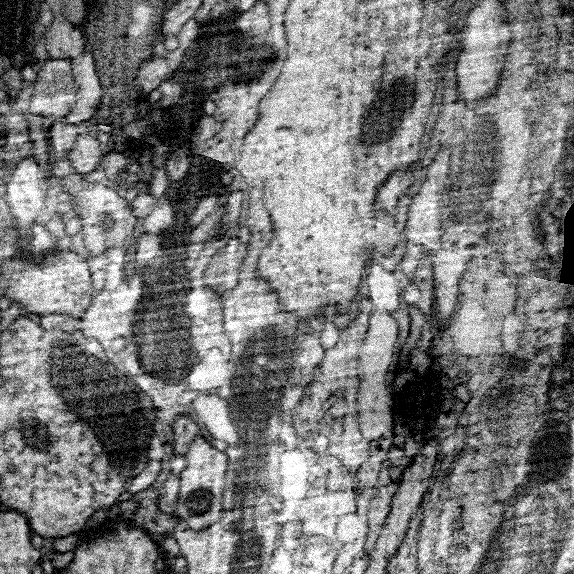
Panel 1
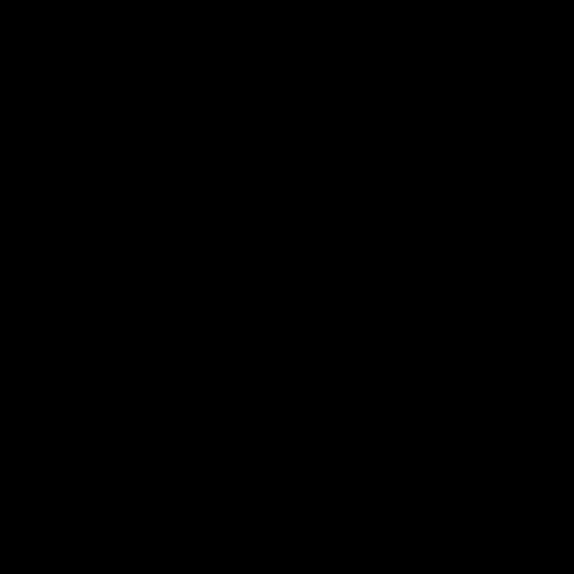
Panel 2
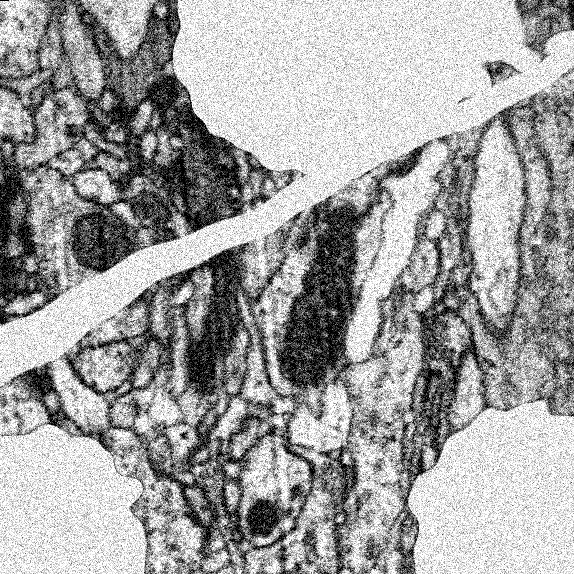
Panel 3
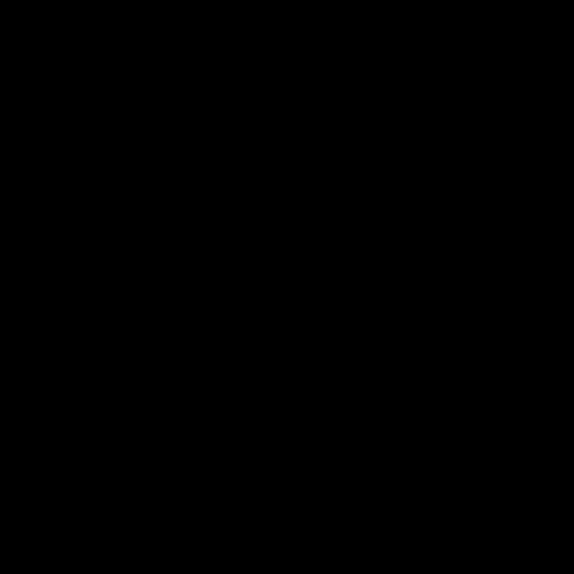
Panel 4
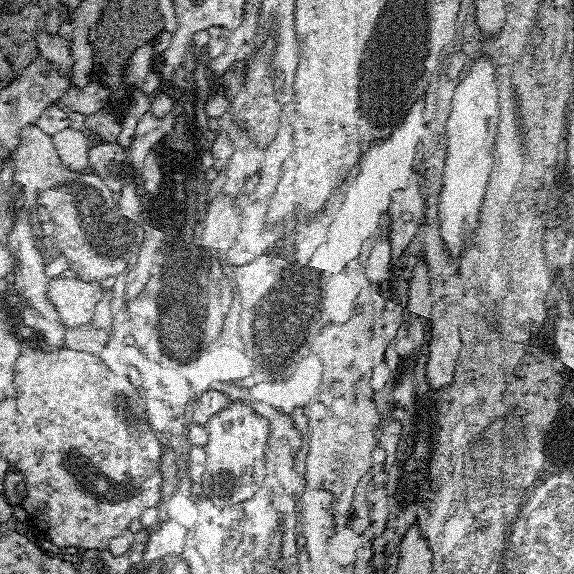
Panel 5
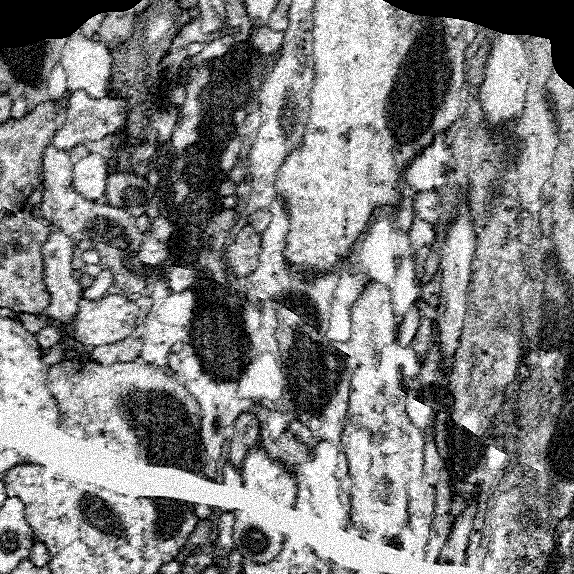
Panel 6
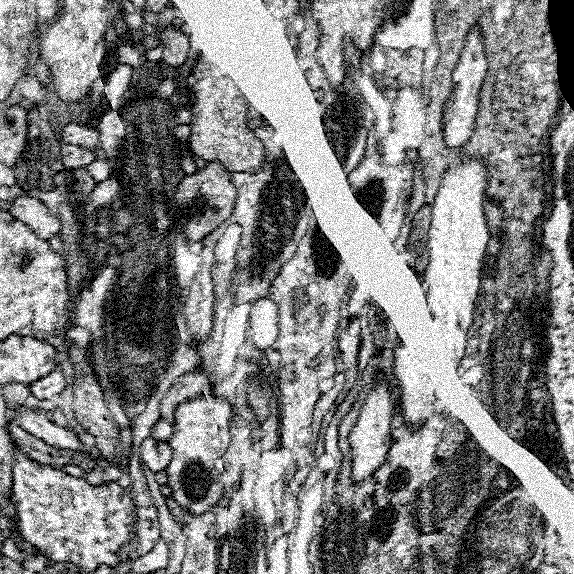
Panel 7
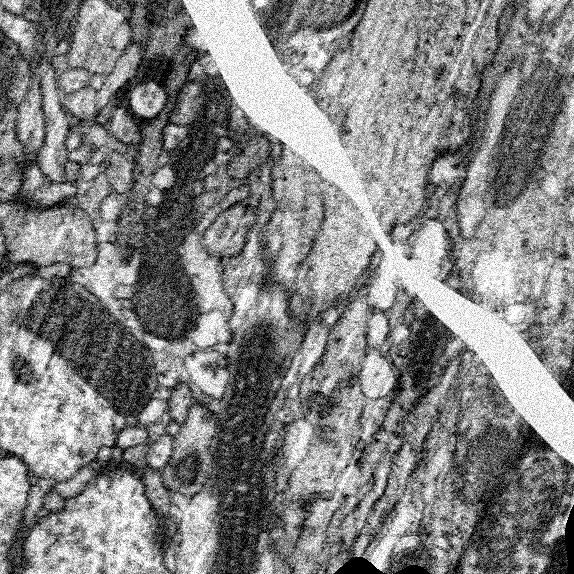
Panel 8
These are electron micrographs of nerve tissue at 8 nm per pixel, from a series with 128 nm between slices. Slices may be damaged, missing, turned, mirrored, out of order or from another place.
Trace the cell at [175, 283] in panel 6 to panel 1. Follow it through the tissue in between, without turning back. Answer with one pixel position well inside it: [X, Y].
[149, 246]

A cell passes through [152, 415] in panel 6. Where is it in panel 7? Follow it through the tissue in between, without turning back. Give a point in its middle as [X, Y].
[65, 515]

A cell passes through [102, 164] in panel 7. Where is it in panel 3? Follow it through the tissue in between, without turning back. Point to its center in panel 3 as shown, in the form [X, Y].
[148, 143]

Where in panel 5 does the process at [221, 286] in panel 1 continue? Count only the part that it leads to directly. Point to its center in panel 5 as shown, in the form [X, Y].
[222, 223]

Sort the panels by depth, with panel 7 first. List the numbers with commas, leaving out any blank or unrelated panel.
7, 3, 5, 6, 1, 8

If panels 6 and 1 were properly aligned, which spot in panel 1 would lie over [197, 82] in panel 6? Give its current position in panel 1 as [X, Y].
[168, 80]

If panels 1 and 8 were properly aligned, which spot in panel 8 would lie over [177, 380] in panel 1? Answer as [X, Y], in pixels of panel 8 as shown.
[178, 337]

